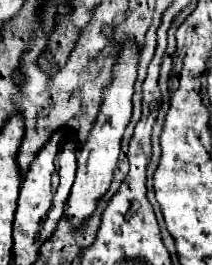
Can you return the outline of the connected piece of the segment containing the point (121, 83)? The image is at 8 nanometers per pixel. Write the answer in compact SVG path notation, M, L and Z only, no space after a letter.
M127 43L127 47L123 47L123 55L119 55L119 59L115 61L115 79L111 81L111 87L103 91L103 107L99 107L95 127L91 127L91 135L87 135L87 141L83 143L77 155L79 161L77 177L67 201L69 205L67 217L75 227L79 227L95 211L97 199L105 195L105 191L111 185L113 169L119 157L121 137L131 119L131 95L133 95L133 83L137 79L137 61L139 61L139 47L131 47L131 43Z

